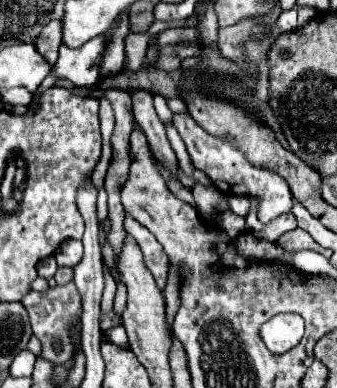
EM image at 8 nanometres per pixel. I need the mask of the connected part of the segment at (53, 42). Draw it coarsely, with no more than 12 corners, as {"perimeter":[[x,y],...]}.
{"perimeter":[[53,20],[37,36],[35,48],[55,64],[61,46],[61,20]]}

